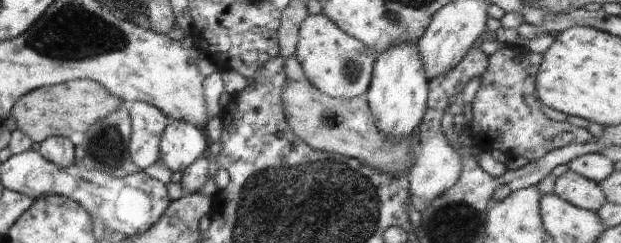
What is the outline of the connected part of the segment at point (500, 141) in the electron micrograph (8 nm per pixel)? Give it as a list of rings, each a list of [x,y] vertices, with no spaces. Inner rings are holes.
[[[500,45],[501,49],[488,57],[488,69],[479,81],[479,91],[472,104],[473,120],[469,127],[477,148],[485,152],[501,151],[510,157],[523,155],[533,162],[551,151],[592,140],[594,136],[586,128],[552,121],[540,110],[536,75],[542,55],[532,53],[527,47]]]

